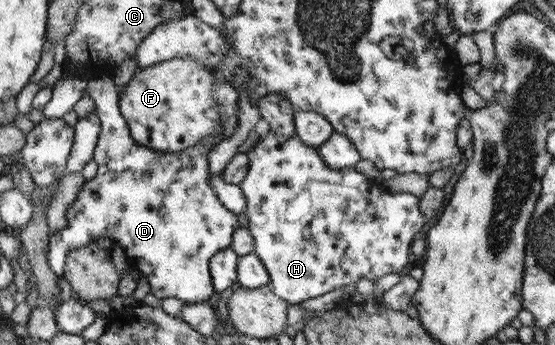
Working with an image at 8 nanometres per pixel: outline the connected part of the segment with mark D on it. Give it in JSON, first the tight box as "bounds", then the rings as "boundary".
{"bounds":[48,75,239,304],"boundary":[[[99,75],[87,79],[87,94],[94,100],[95,112],[100,120],[100,133],[94,148],[94,160],[98,164],[97,176],[85,182],[77,198],[66,212],[66,225],[56,230],[49,239],[48,263],[59,277],[63,276],[67,255],[71,249],[92,243],[98,238],[110,238],[120,246],[132,263],[132,268],[143,273],[150,284],[150,293],[158,299],[179,298],[184,304],[208,302],[214,293],[213,277],[210,275],[210,260],[219,251],[230,246],[234,232],[239,228],[237,215],[225,208],[210,185],[211,173],[207,154],[225,138],[233,136],[238,125],[237,98],[239,89],[227,83],[222,76],[216,78],[214,96],[226,126],[216,136],[210,136],[186,150],[163,153],[137,144],[130,133],[126,117],[119,108],[119,88],[112,75]]]}

